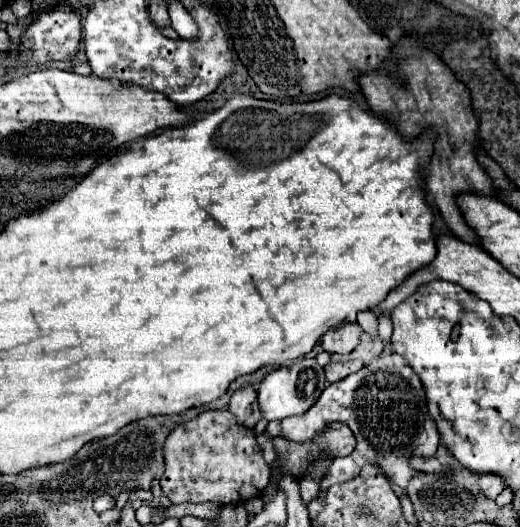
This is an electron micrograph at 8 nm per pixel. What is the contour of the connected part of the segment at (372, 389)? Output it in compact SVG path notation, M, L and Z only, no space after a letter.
M397 354L381 356L367 364L363 370L335 384L329 384L309 412L281 420L281 436L299 444L313 442L333 422L347 424L357 440L357 446L349 456L331 458L327 472L319 480L321 490L355 478L365 464L379 466L385 472L389 484L407 488L407 482L417 474L409 460L413 456L431 458L439 446L439 434L427 412L421 380Z

